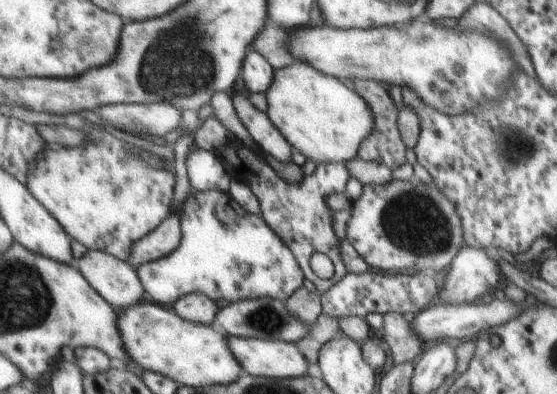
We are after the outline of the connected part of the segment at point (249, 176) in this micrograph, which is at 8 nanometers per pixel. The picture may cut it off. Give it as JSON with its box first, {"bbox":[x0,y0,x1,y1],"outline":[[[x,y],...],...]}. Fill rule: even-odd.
{"bbox":[217,141,347,294],"outline":[[[229,141],[217,151],[220,164],[225,162],[231,164],[231,174],[237,173],[235,178],[247,183],[249,190],[257,199],[260,217],[266,221],[266,225],[274,231],[275,235],[287,245],[291,251],[295,262],[301,269],[305,279],[308,279],[314,286],[318,294],[326,293],[338,284],[339,279],[345,275],[345,267],[339,257],[339,243],[335,239],[335,233],[331,229],[331,211],[323,203],[327,195],[342,193],[345,181],[347,181],[347,170],[345,163],[316,164],[316,168],[311,175],[304,175],[299,183],[286,183],[279,179],[261,157],[257,157],[257,150],[246,148],[239,141]],[[313,253],[323,253],[327,255],[333,263],[333,277],[331,279],[319,279],[313,275],[309,269],[309,257]]]}

